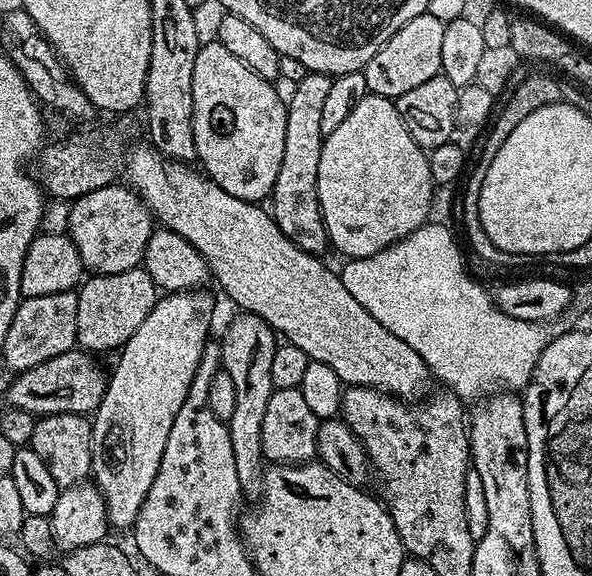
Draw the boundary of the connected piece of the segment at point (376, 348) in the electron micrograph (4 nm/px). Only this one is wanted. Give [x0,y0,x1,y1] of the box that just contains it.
[125,144,433,403]

